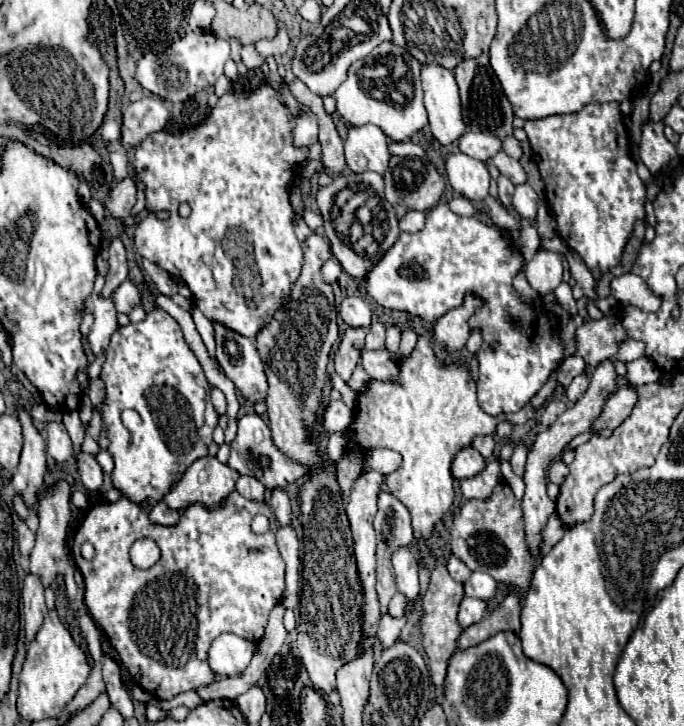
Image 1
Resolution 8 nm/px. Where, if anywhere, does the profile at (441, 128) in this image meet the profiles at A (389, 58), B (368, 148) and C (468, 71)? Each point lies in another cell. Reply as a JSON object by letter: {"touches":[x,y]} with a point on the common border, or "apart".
{"A":{"touches":[423,97]},"B":"apart","C":{"touches":[460,100]}}

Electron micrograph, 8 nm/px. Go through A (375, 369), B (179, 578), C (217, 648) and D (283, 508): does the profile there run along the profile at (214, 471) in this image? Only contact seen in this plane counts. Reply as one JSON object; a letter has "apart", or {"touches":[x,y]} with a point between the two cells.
{"A":"apart","B":{"touches":[208,507]},"C":"apart","D":"apart"}

